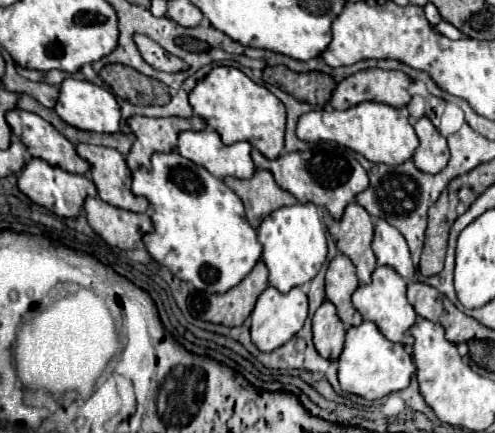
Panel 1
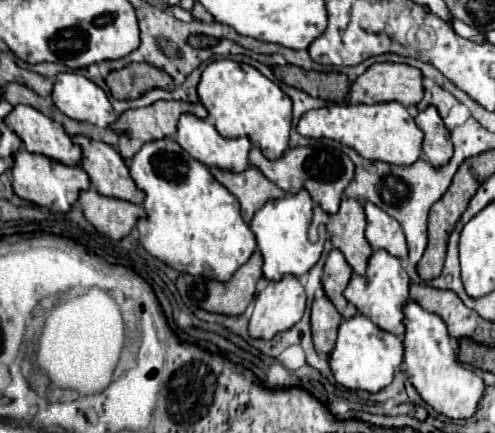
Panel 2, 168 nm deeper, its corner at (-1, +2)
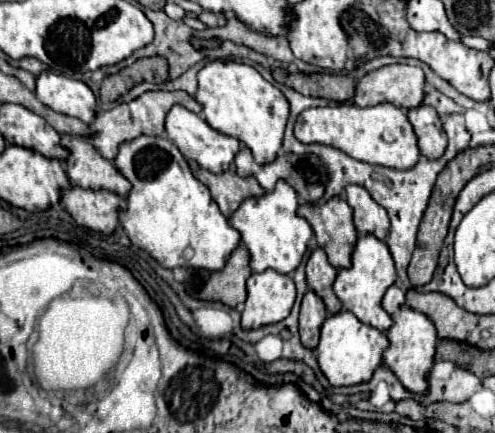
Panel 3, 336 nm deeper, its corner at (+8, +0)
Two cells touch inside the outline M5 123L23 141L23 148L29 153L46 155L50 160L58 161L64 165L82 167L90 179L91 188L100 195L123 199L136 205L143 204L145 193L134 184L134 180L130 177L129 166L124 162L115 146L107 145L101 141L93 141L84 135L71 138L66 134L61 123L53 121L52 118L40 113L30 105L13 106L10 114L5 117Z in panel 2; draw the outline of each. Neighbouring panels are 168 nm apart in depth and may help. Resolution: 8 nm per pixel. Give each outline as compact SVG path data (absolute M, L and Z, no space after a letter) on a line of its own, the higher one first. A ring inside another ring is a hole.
M23 104L13 106L5 117L5 123L23 141L23 148L29 153L46 155L64 165L80 164L82 149L72 142L64 126L34 107Z
M84 135L71 138L82 149L79 166L87 173L91 188L100 195L143 204L145 193L134 184L129 166L117 148L101 141L93 141Z

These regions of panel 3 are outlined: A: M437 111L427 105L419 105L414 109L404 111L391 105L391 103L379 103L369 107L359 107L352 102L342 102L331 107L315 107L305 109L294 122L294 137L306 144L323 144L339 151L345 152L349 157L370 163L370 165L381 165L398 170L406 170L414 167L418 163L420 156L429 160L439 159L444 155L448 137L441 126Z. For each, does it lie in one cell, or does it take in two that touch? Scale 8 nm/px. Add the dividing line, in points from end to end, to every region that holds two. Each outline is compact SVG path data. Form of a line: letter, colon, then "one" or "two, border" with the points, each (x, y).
A: two, border (406, 111), (405, 116), (416, 137), (420, 155)

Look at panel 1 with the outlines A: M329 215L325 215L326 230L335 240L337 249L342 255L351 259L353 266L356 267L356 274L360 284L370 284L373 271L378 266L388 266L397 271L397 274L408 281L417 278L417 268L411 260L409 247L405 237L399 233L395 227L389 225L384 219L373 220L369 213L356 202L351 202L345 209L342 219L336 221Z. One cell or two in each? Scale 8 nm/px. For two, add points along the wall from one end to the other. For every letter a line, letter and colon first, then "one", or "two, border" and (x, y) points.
A: two, border (375, 221), (371, 247), (375, 262), (378, 265)

